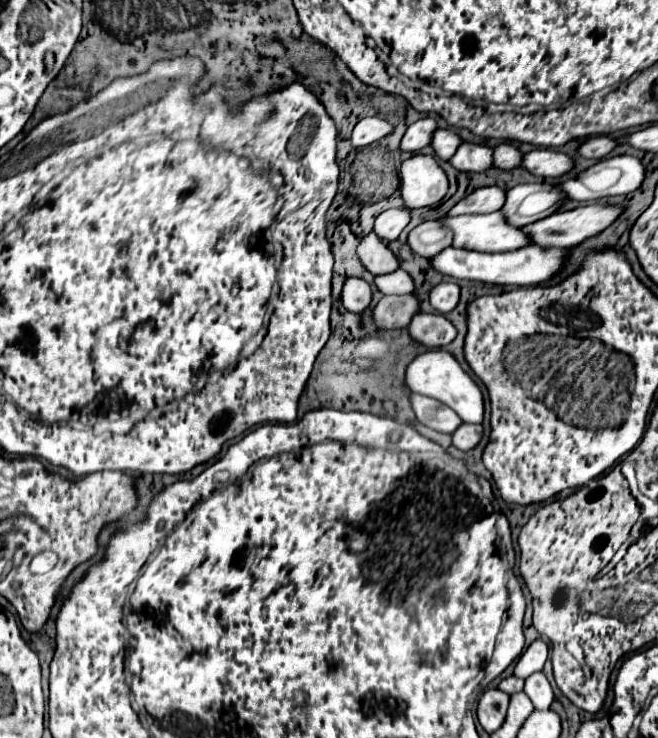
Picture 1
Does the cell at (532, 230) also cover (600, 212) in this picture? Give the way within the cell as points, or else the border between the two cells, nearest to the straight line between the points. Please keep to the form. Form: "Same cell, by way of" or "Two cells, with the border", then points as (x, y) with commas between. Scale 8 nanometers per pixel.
Same cell, by way of (566, 225)

